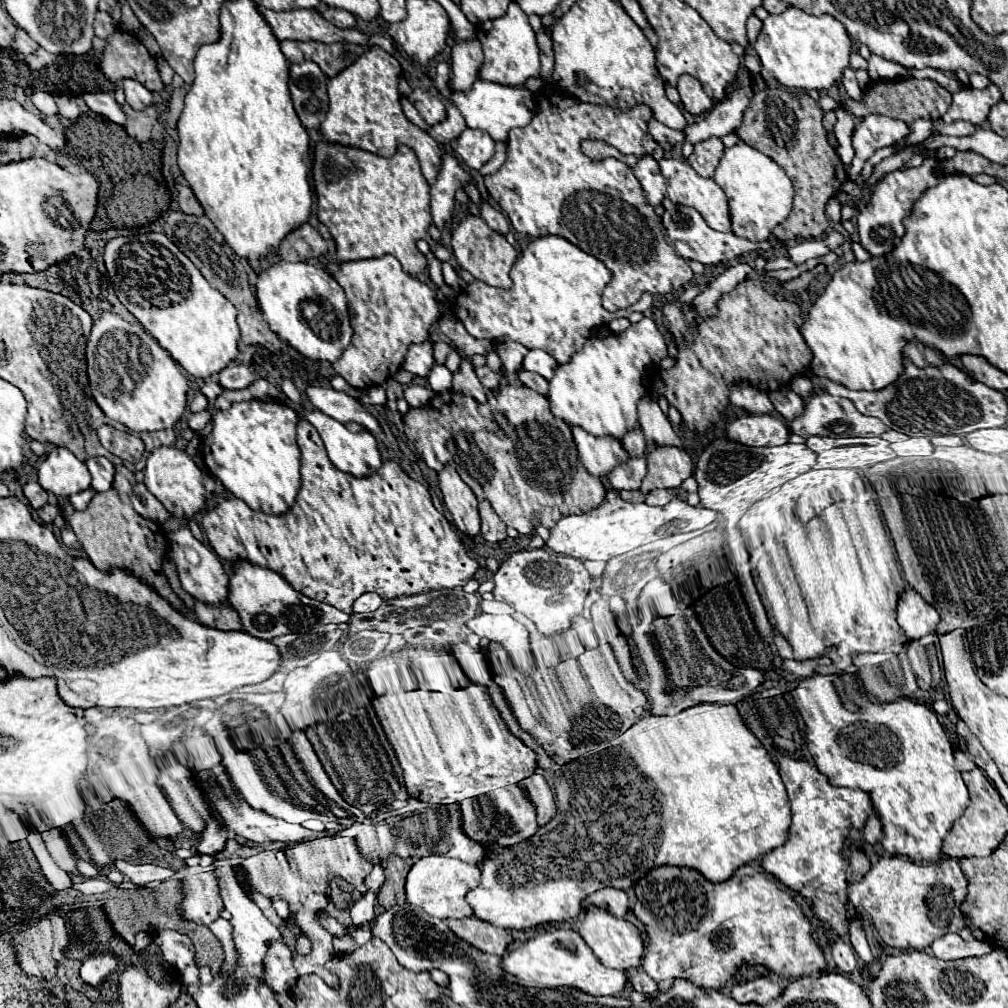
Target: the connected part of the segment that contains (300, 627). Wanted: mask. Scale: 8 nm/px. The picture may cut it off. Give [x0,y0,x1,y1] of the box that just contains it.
[228,561,350,641]

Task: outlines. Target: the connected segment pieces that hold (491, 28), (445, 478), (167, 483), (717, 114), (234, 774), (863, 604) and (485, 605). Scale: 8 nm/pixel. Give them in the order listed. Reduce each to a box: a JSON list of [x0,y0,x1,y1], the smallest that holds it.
[[476,1,540,85],[438,465,480,537],[144,447,206,517],[678,87,750,145],[204,691,366,827],[738,469,911,675],[480,599,514,615]]

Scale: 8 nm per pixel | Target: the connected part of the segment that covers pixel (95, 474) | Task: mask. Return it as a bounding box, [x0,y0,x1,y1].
[86,457,114,491]

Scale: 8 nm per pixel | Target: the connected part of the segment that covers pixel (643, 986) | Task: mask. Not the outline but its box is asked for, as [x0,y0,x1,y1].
[630,969,658,995]

